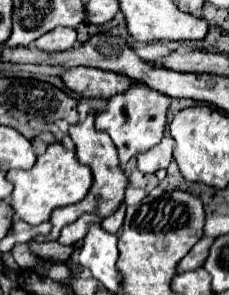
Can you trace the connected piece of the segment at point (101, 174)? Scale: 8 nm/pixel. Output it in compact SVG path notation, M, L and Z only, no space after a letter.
M89 112L83 122L77 122L77 124L73 124L73 126L69 126L69 136L73 138L73 142L75 142L75 146L77 146L77 150L75 150L77 160L79 160L81 164L85 164L85 166L91 168L91 172L93 172L93 184L91 184L87 196L85 196L81 202L77 202L75 206L59 208L59 210L55 210L55 212L51 214L51 220L49 220L49 222L51 222L53 230L55 230L55 226L57 226L59 232L61 232L63 226L75 222L83 212L95 212L95 214L99 214L99 216L109 216L109 214L113 214L113 212L119 208L119 204L123 202L123 194L125 194L125 186L127 186L127 176L125 176L125 172L119 168L117 146L113 144L113 140L111 140L105 132L101 132L101 130L95 128L95 116L97 116L95 112Z

